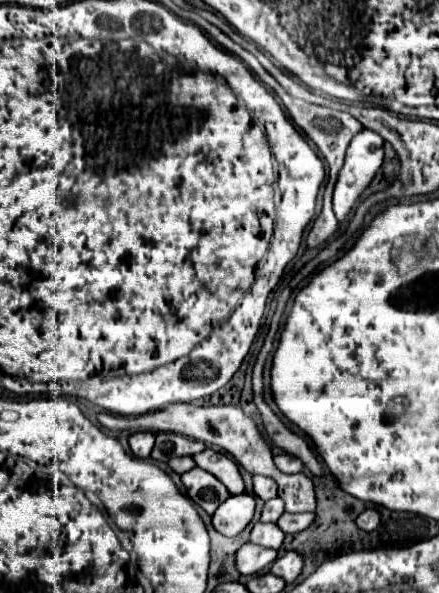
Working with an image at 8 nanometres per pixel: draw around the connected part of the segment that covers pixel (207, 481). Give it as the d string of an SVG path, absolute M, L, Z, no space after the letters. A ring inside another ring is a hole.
M199 466L185 472L181 476L181 480L187 488L189 498L195 504L199 504L207 514L213 514L217 510L217 506L229 498L229 490L225 488L225 484Z

